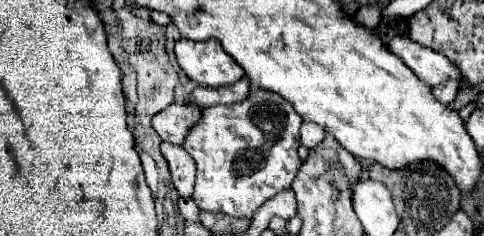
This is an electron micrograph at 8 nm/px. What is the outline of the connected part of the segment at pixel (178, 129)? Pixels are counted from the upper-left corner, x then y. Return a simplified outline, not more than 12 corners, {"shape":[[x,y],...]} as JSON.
{"shape":[[174,102],[152,118],[162,140],[182,144],[202,116],[200,108]]}

